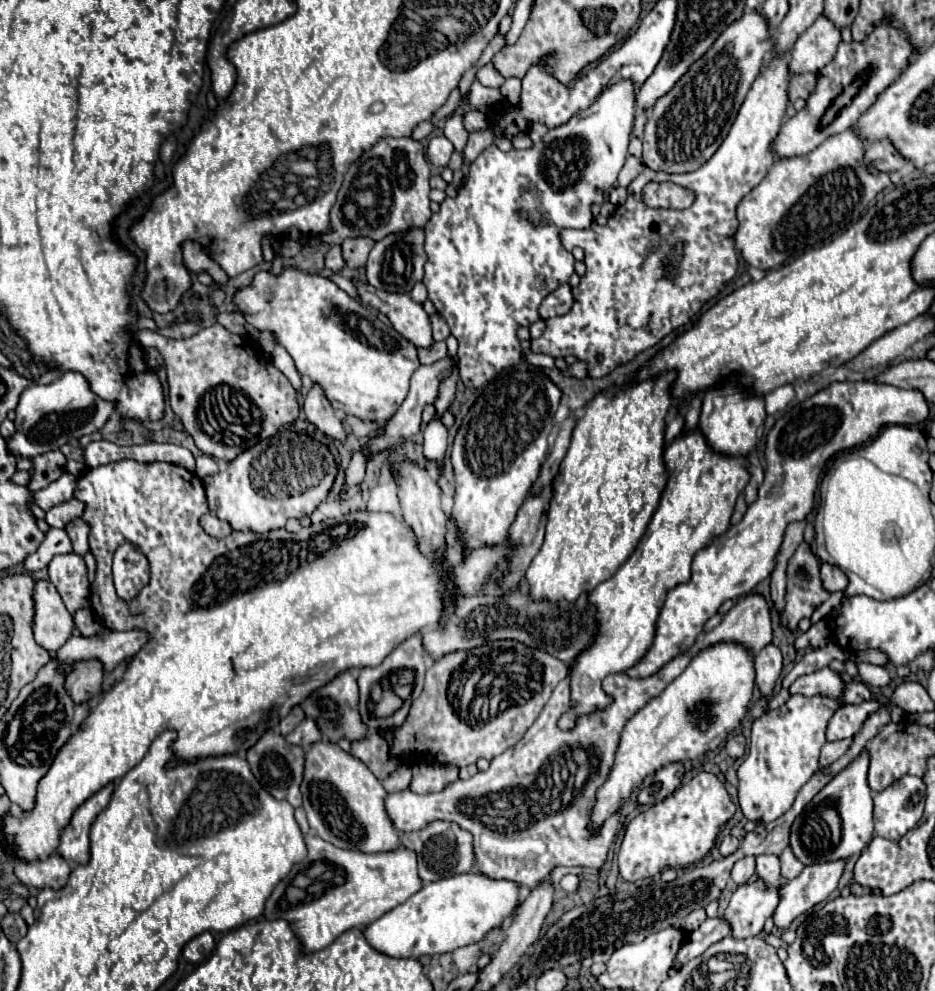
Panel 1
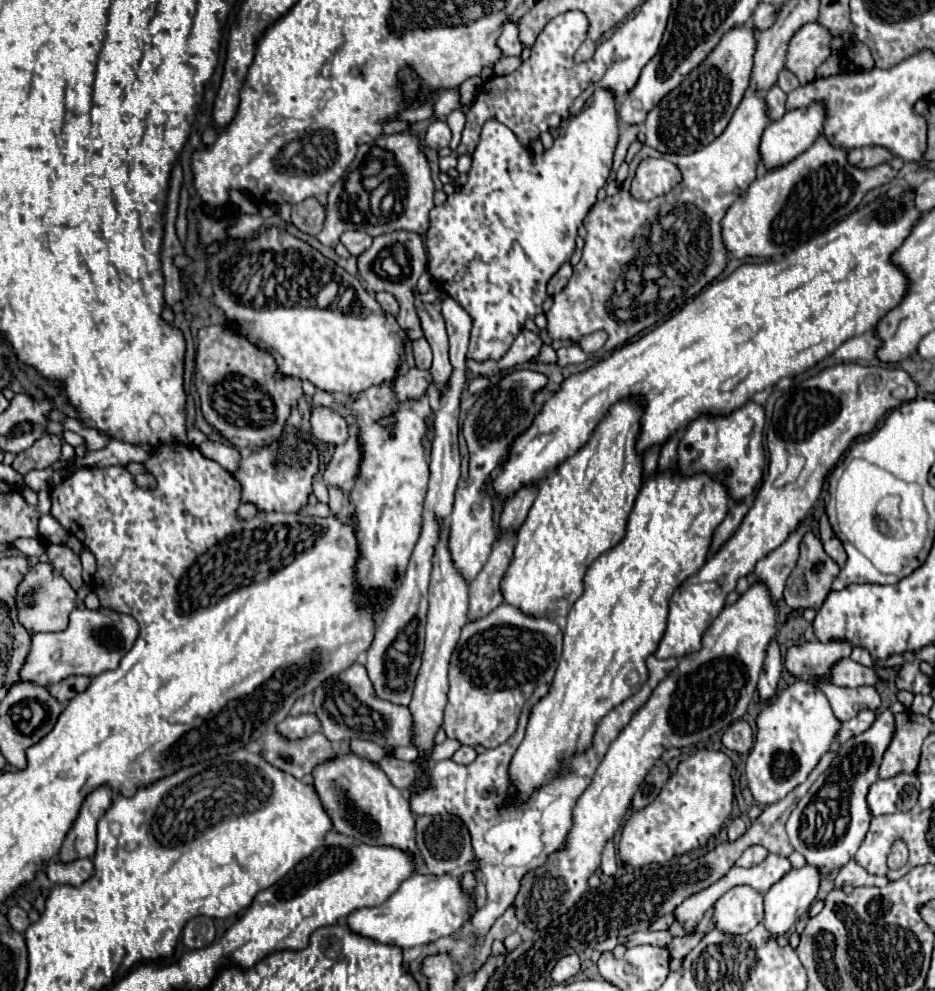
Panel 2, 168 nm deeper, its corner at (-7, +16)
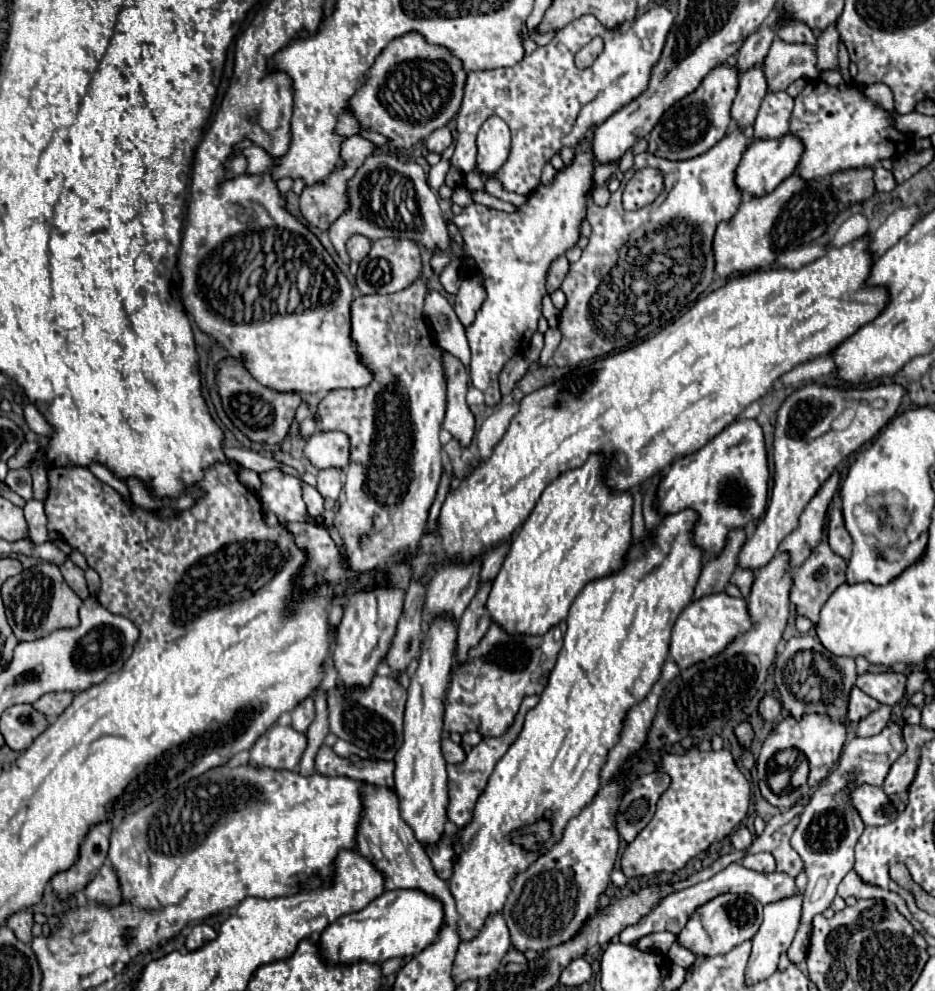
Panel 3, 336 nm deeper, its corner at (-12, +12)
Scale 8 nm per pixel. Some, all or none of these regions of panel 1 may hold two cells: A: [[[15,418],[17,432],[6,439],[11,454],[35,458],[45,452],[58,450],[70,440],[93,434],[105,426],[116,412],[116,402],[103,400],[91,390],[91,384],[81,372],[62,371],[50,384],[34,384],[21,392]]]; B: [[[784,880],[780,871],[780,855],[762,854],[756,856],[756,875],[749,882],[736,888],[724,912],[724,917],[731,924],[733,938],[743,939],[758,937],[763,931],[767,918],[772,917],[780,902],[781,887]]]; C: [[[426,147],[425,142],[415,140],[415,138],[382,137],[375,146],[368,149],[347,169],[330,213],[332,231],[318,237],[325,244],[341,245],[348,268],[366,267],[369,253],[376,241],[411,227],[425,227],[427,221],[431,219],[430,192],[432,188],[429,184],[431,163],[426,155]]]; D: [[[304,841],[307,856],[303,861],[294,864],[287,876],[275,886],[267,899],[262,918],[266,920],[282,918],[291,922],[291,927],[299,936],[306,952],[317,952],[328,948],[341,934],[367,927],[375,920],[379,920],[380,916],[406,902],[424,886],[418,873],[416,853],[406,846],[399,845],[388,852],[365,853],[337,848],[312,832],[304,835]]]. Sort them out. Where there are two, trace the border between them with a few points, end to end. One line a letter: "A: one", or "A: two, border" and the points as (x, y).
A: one
B: two, border (756, 874), (769, 886), (775, 886), (783, 882)
C: two, border (375, 241), (367, 235), (358, 235), (356, 237), (347, 237), (339, 244)
D: one

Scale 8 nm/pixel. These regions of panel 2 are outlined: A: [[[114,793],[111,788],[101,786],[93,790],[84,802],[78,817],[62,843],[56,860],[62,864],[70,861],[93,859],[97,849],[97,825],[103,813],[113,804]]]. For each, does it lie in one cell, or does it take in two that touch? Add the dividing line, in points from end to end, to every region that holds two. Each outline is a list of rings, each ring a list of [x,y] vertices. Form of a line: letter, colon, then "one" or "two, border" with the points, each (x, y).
A: one

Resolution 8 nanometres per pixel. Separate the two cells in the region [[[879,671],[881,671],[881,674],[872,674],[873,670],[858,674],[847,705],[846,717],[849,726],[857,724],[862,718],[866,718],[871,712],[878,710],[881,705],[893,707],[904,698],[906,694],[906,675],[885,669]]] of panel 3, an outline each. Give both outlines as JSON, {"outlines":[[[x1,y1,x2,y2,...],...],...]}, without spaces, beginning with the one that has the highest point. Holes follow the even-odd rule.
{"outlines":[[[881,669,881,674,872,674,873,670,858,674,854,687,875,698,882,705,896,706,905,696,906,675]],[[854,687,850,693,846,711,849,726,857,724,862,718,866,718,871,712,878,710,881,705,878,700]]]}

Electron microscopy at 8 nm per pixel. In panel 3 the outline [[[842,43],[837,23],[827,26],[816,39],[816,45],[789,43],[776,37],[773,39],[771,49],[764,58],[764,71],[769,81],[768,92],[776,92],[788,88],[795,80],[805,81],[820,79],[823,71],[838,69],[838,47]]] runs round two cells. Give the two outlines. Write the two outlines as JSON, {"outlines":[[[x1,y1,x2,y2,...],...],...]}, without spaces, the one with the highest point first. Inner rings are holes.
{"outlines":[[[837,23,827,26,816,39,818,65,822,71,838,69,838,47,842,43]],[[776,37,764,58,764,71,769,81,768,92,788,88,795,80,820,79,816,45,789,43]]]}

